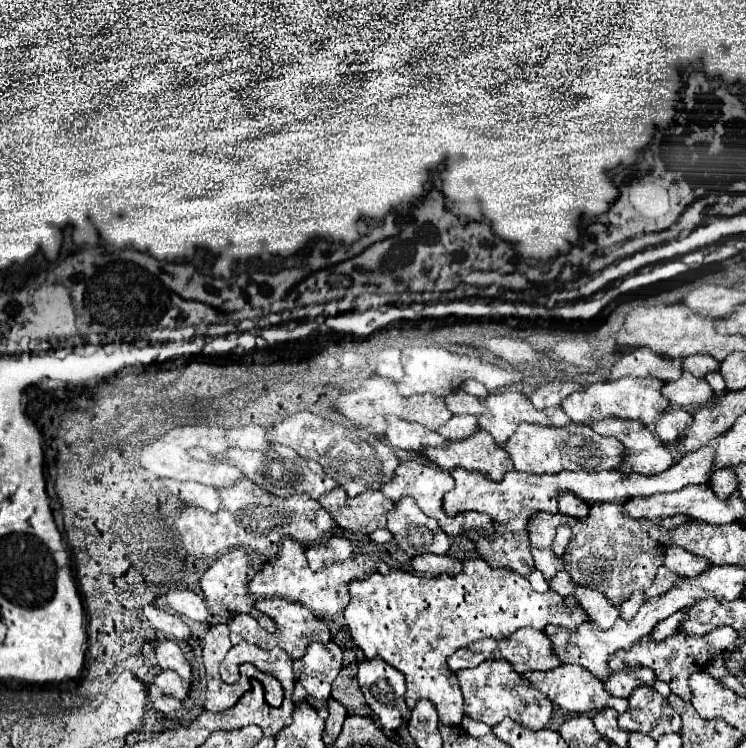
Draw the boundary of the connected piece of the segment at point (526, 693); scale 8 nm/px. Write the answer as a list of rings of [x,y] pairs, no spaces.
[[[483,661],[481,665],[457,671],[455,675],[459,679],[459,687],[465,697],[463,711],[467,717],[475,721],[483,721],[493,727],[501,723],[505,717],[509,717],[527,729],[539,731],[547,725],[551,717],[553,711],[551,701],[539,691],[535,691],[535,687],[531,687],[531,683],[521,673],[517,673],[507,661]]]

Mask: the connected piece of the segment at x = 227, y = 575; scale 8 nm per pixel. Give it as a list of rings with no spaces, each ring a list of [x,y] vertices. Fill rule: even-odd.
[[[233,549],[225,555],[221,555],[213,565],[209,565],[209,569],[205,571],[203,579],[201,579],[201,589],[203,589],[203,595],[207,599],[207,605],[209,609],[213,611],[213,615],[221,615],[221,617],[233,617],[237,613],[249,613],[253,615],[259,625],[269,631],[269,633],[275,633],[277,631],[277,623],[269,617],[269,615],[263,615],[261,611],[257,611],[253,605],[255,605],[255,597],[249,593],[249,587],[247,587],[247,573],[249,573],[249,567],[251,567],[251,557],[243,551],[243,549]]]

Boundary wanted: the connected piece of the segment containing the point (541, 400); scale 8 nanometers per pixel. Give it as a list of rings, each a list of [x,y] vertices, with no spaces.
[[[553,381],[553,383],[546,383],[537,388],[531,393],[529,399],[537,409],[544,410],[547,407],[559,405],[567,395],[571,395],[575,391],[583,391],[583,387],[577,383]]]

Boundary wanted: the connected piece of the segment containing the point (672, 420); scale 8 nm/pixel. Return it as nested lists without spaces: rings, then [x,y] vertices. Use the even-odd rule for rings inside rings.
[[[667,409],[659,419],[657,419],[657,425],[655,425],[655,431],[657,431],[657,437],[665,443],[673,443],[679,439],[679,435],[683,433],[683,429],[689,427],[691,423],[691,415],[685,411],[685,409]]]

